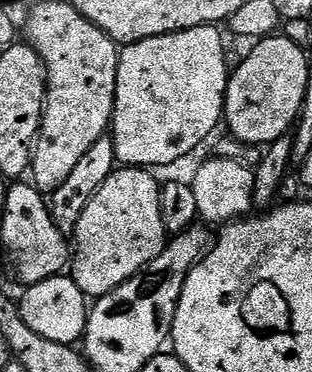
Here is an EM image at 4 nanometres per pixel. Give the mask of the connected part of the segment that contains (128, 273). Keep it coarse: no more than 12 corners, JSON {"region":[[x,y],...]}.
{"region":[[119,167],[84,206],[68,274],[87,298],[166,249],[153,171]]}

